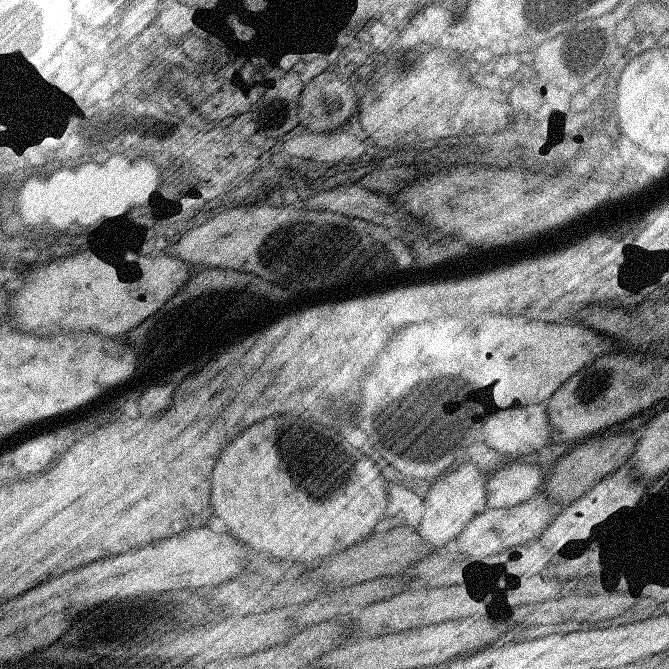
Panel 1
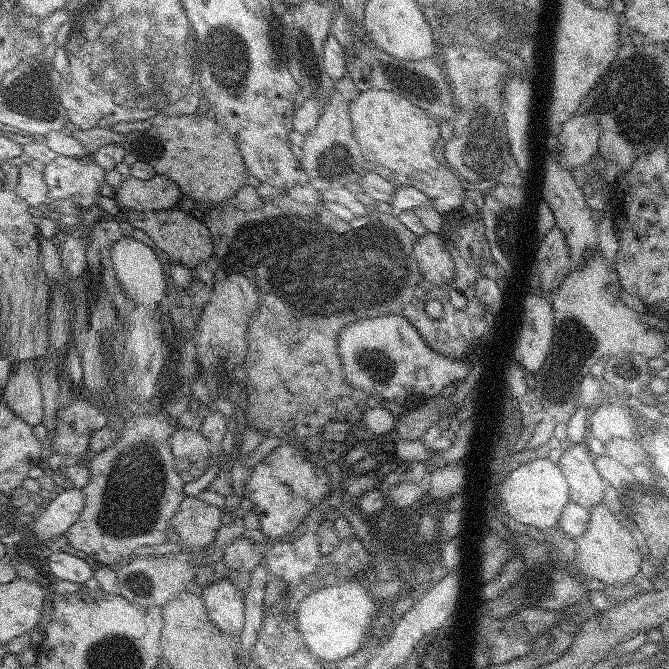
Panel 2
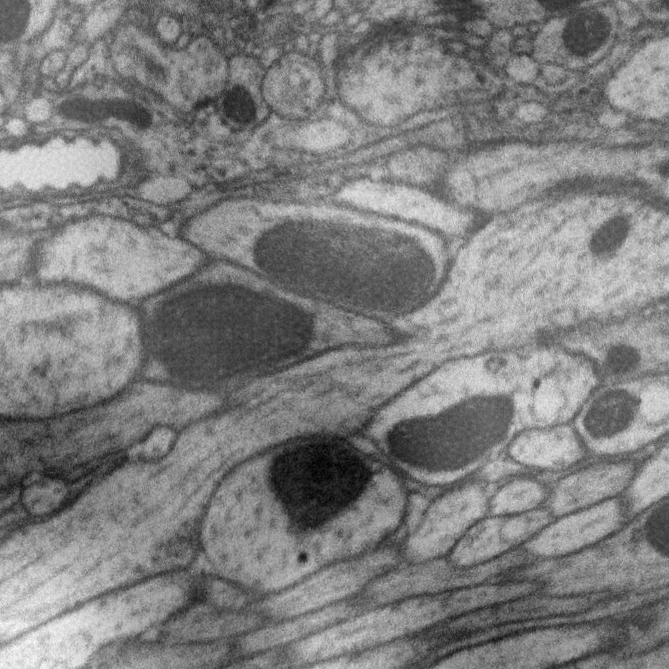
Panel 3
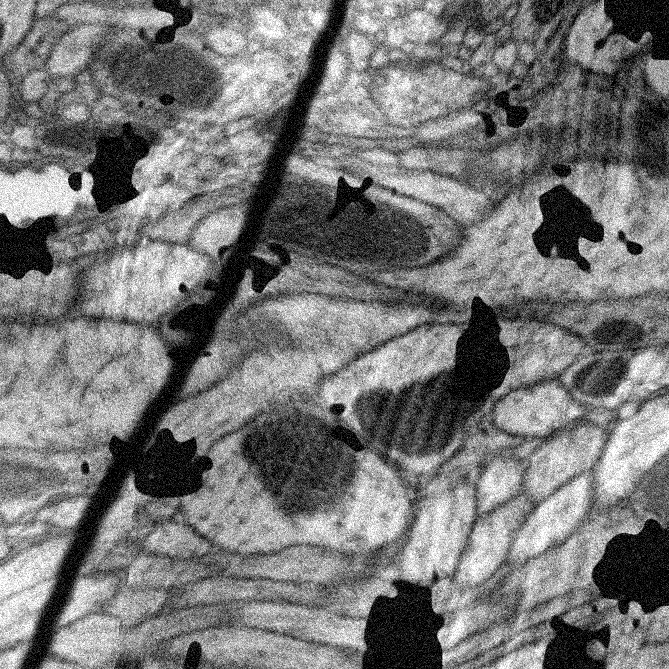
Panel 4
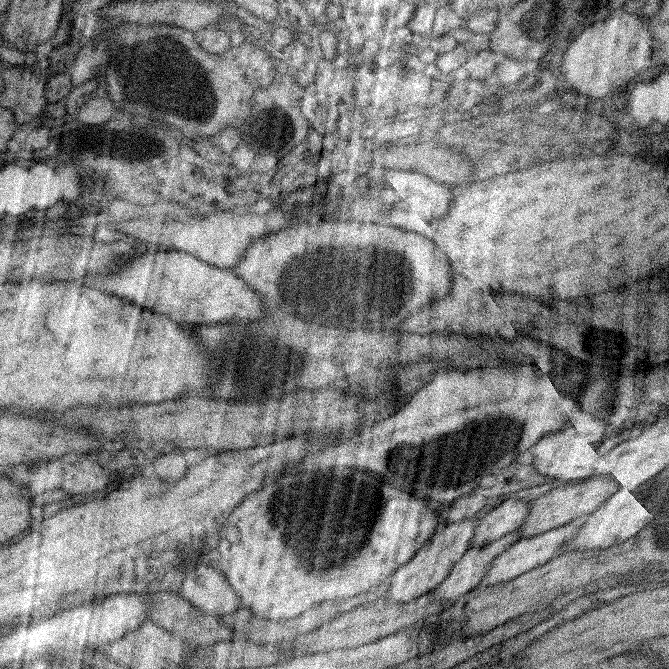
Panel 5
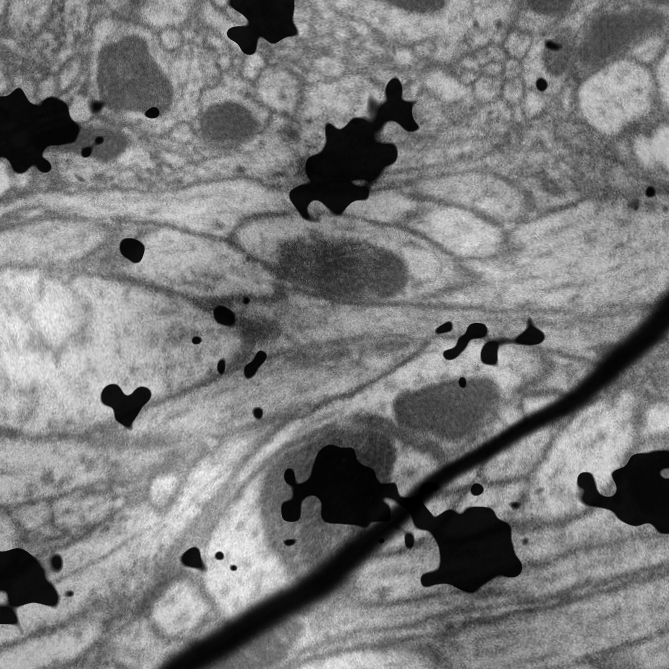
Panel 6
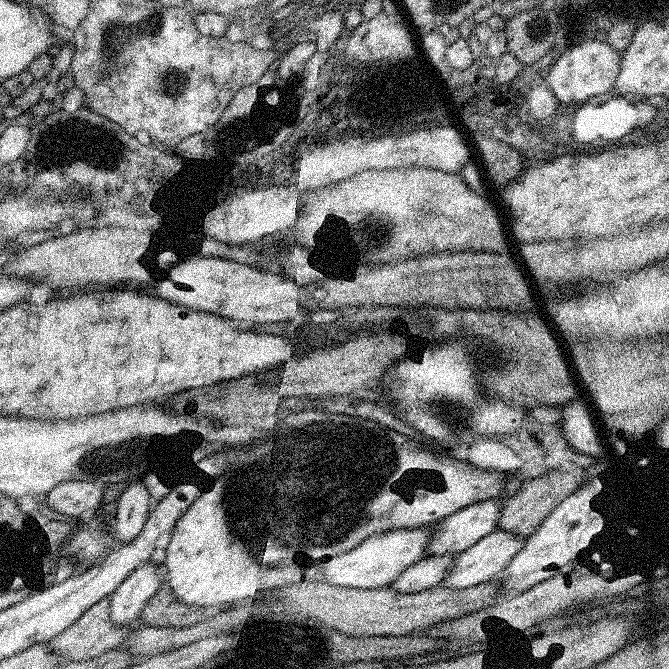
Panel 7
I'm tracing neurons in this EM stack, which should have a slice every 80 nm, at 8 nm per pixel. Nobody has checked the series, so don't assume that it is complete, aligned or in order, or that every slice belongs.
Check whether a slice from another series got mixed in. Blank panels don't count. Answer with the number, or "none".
2

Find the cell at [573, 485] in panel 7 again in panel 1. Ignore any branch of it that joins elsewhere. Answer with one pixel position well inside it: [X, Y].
[576, 473]

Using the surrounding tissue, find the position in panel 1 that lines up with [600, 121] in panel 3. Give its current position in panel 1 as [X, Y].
[614, 160]

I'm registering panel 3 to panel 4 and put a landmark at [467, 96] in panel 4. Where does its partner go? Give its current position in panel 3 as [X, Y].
[463, 87]

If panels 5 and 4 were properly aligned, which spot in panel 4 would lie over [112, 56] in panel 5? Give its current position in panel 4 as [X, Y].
[85, 54]

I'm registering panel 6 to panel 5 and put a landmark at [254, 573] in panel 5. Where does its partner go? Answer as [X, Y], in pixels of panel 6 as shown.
[245, 574]

